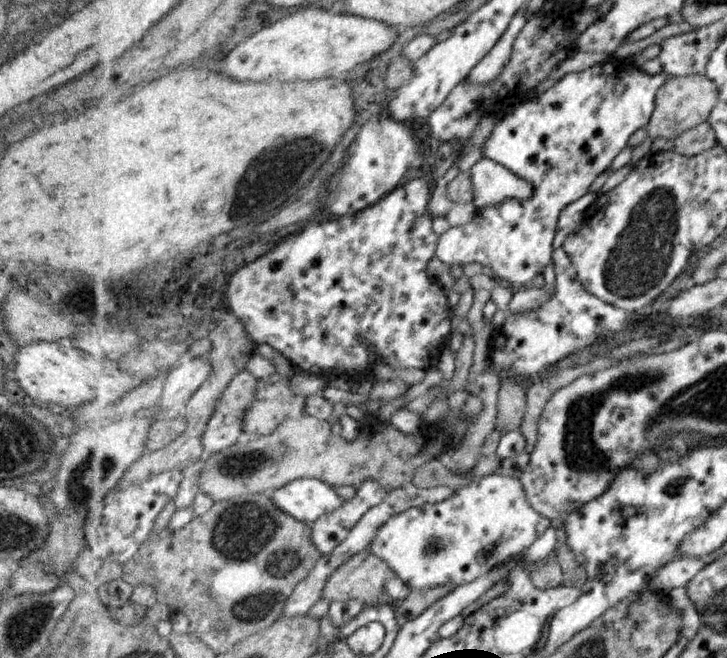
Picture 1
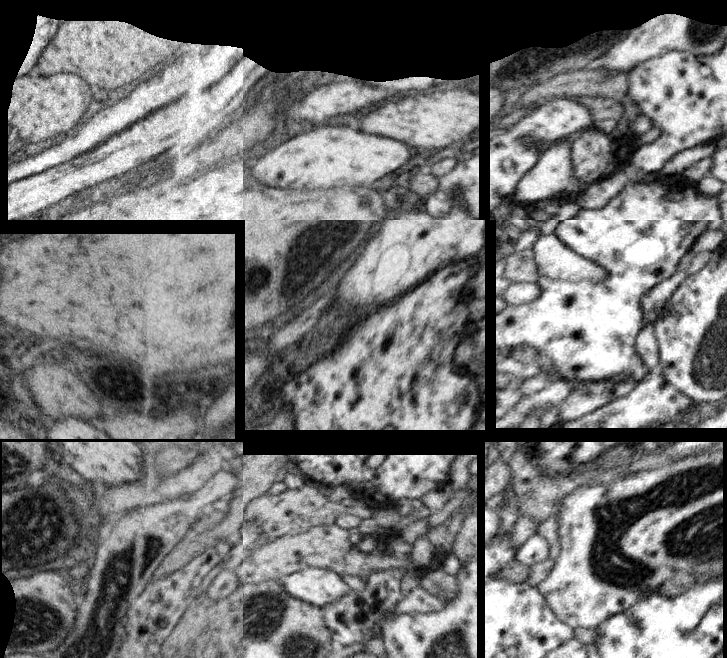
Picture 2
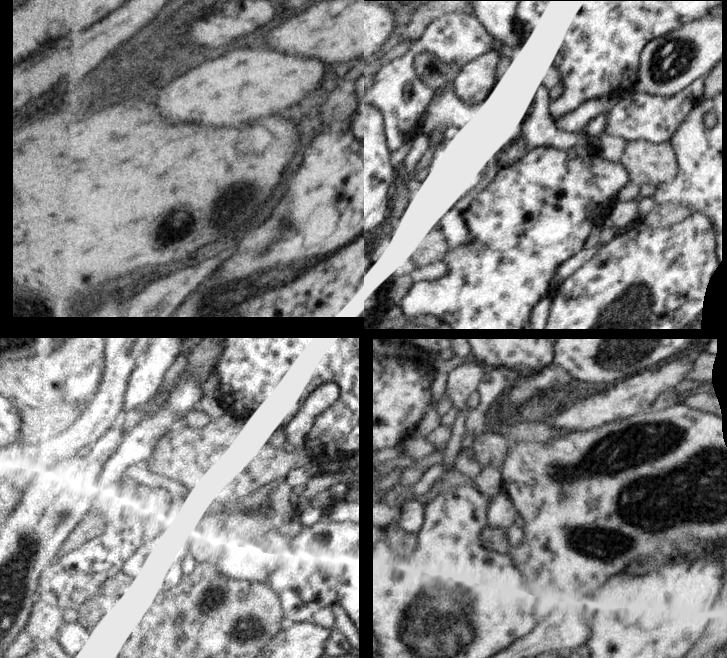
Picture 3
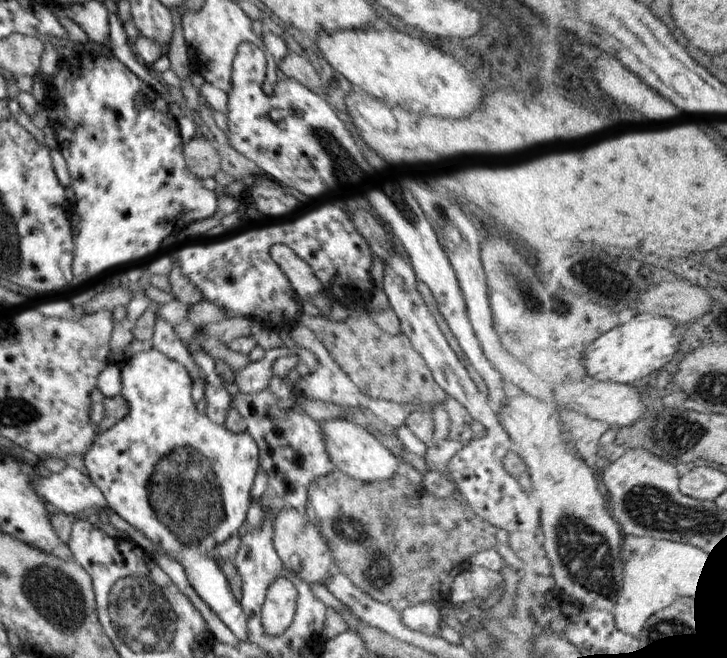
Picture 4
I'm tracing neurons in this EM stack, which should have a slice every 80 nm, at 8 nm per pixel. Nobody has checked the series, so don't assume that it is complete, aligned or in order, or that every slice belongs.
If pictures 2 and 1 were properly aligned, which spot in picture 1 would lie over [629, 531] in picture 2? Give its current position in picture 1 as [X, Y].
[597, 422]

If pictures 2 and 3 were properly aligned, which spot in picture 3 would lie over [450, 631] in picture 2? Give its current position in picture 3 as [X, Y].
[435, 591]

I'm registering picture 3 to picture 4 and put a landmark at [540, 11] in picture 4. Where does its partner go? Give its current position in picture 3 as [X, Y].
[85, 28]

